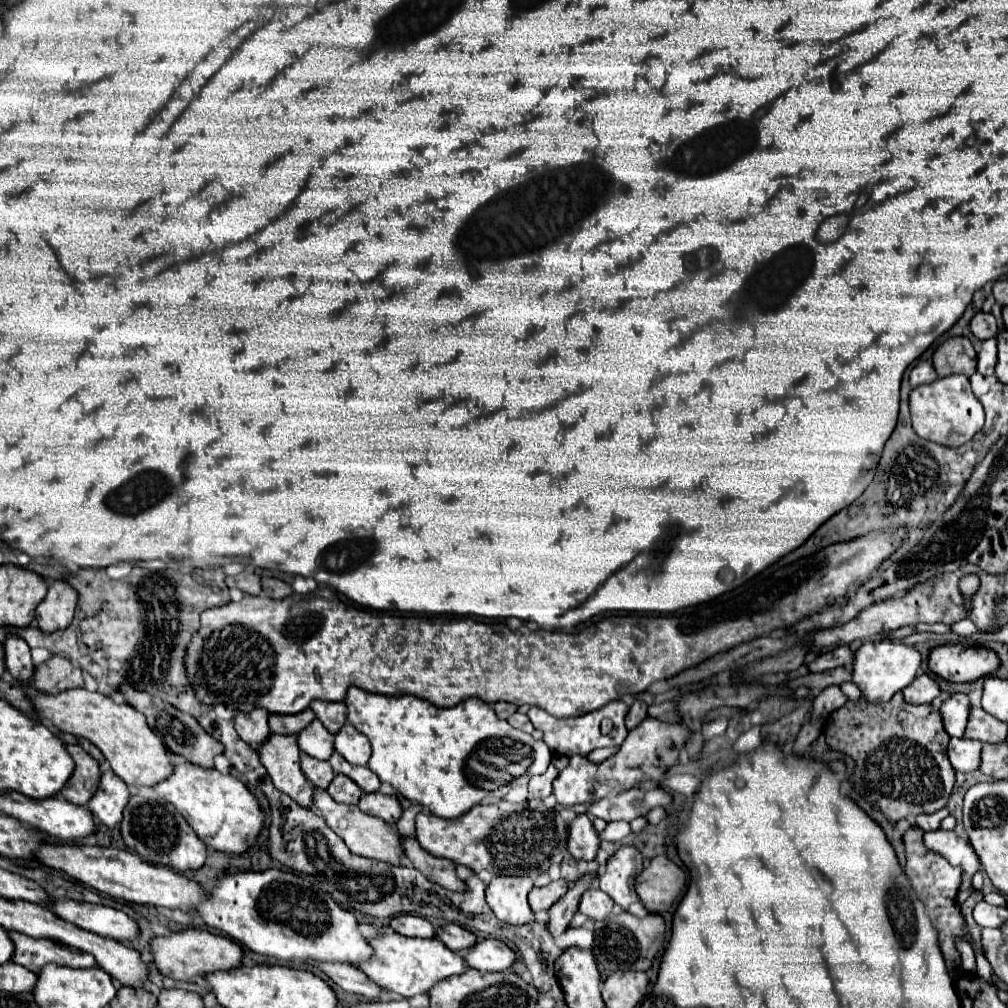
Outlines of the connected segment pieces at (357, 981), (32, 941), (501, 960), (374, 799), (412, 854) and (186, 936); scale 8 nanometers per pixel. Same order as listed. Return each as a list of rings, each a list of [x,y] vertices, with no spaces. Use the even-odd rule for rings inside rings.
[[[307,962],[309,966],[319,968],[323,974],[327,974],[339,988],[343,988],[345,992],[353,992],[353,994],[361,994],[367,1000],[381,1000],[381,988],[373,986],[373,982],[369,982],[369,978],[365,978],[365,974],[357,972],[351,964],[339,964],[339,962]]]
[[[9,930],[9,938],[15,946],[11,960],[25,966],[27,970],[31,970],[35,974],[37,974],[37,970],[41,970],[41,966],[45,966],[49,962],[57,962],[57,964],[69,966],[69,968],[93,968],[95,966],[95,958],[91,954],[57,944],[47,938],[31,938],[31,936],[25,936],[15,930]]]
[[[483,938],[463,952],[463,960],[469,968],[479,972],[503,972],[515,962],[515,952],[501,940]]]
[[[371,792],[371,794],[363,794],[359,800],[359,808],[365,814],[383,818],[389,824],[395,824],[401,816],[401,804],[397,800],[397,796],[385,796],[381,792]]]
[[[403,838],[405,842],[405,854],[407,858],[413,862],[413,866],[431,882],[453,890],[453,892],[465,892],[467,886],[463,880],[457,878],[455,874],[455,864],[449,860],[441,860],[441,858],[433,858],[431,854],[427,854],[427,850],[423,850],[419,846],[419,842],[415,838]]]
[[[177,930],[171,932],[169,936],[155,936],[151,942],[151,956],[153,962],[157,964],[157,970],[173,980],[185,980],[191,982],[195,976],[205,976],[207,972],[213,970],[231,970],[237,968],[241,964],[241,948],[229,940],[227,936],[219,936],[219,934],[211,934],[207,930]]]

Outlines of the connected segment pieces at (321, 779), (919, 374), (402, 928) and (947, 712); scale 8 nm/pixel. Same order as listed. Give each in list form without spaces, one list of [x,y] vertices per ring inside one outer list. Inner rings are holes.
[[[301,752],[301,770],[303,770],[303,774],[307,776],[307,780],[309,780],[313,786],[321,788],[321,790],[325,790],[325,788],[331,784],[331,780],[335,778],[333,768],[331,768],[329,762],[315,760],[315,758],[311,758],[311,756],[305,754],[305,752]]]
[[[921,360],[913,366],[911,374],[909,374],[909,380],[911,380],[911,386],[921,386],[921,384],[929,384],[933,380],[937,380],[937,374],[935,374],[935,368],[929,360]]]
[[[401,914],[389,920],[389,926],[401,934],[401,936],[417,936],[417,938],[433,938],[433,926],[429,920],[413,916],[413,914]]]
[[[953,694],[947,702],[941,704],[941,714],[943,714],[943,724],[949,736],[963,738],[967,716],[969,716],[969,698],[967,694]]]

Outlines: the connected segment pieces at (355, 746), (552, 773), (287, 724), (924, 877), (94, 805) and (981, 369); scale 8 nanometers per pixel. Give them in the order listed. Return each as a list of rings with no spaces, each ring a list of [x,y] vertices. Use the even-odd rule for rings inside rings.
[[[345,724],[339,734],[335,736],[335,750],[351,764],[367,766],[371,756],[371,744],[365,734],[355,730],[353,726]]]
[[[551,764],[545,774],[533,776],[529,780],[529,798],[547,798],[551,794],[551,782],[557,778],[557,768]]]
[[[307,708],[301,714],[293,714],[293,716],[279,716],[279,714],[271,714],[269,716],[269,726],[273,734],[299,734],[303,728],[307,728],[311,722],[315,720],[315,712],[311,708]]]
[[[915,824],[909,828],[909,832],[905,832],[903,842],[905,842],[905,850],[907,850],[905,872],[907,872],[913,888],[917,890],[919,898],[925,902],[933,926],[937,926],[937,930],[939,930],[939,942],[941,942],[941,950],[943,950],[943,956],[945,956],[945,962],[947,962],[947,970],[953,978],[957,978],[961,974],[961,968],[959,968],[961,966],[961,954],[959,954],[955,942],[959,938],[965,938],[965,934],[967,934],[965,918],[963,918],[963,914],[957,906],[957,892],[959,892],[959,886],[961,886],[963,870],[951,866],[941,854],[925,848],[923,830]]]
[[[107,770],[101,776],[101,786],[97,794],[89,800],[87,806],[99,822],[113,828],[121,824],[127,802],[129,802],[127,784],[119,776],[115,776],[111,770]]]
[[[995,338],[983,340],[981,350],[977,354],[977,372],[983,376],[991,376],[995,372],[995,364],[997,364],[997,340]]]

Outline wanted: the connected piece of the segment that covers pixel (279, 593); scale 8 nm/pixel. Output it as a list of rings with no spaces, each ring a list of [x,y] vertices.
[[[263,578],[263,594],[273,598],[273,600],[281,600],[293,594],[293,588],[289,584],[285,584],[283,580],[277,578]]]

